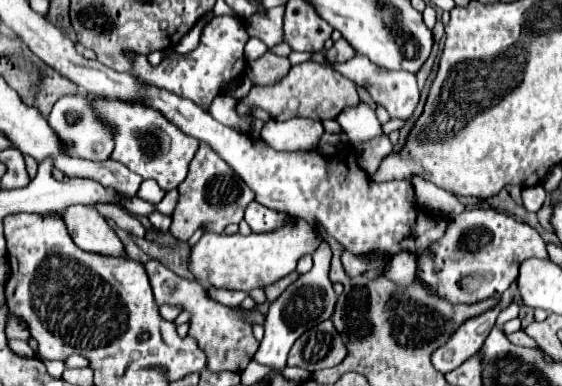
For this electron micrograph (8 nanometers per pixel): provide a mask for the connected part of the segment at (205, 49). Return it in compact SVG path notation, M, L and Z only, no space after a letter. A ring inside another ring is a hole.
M214 17L202 31L200 43L194 51L182 55L182 53L170 53L160 65L152 67L144 55L136 55L134 51L124 51L132 63L132 73L144 83L154 85L166 91L172 91L174 95L180 95L184 99L194 101L196 105L208 109L212 99L222 95L224 85L236 79L236 75L246 73L246 61L244 61L244 45L248 41L246 25L238 17Z

